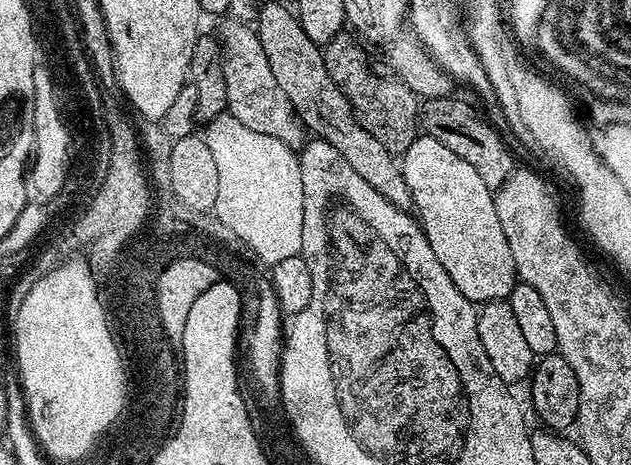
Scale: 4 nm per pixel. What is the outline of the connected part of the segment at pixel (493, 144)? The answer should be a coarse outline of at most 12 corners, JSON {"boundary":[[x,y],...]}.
{"boundary":[[458,98],[425,100],[421,130],[503,187],[515,170],[499,128]]}

